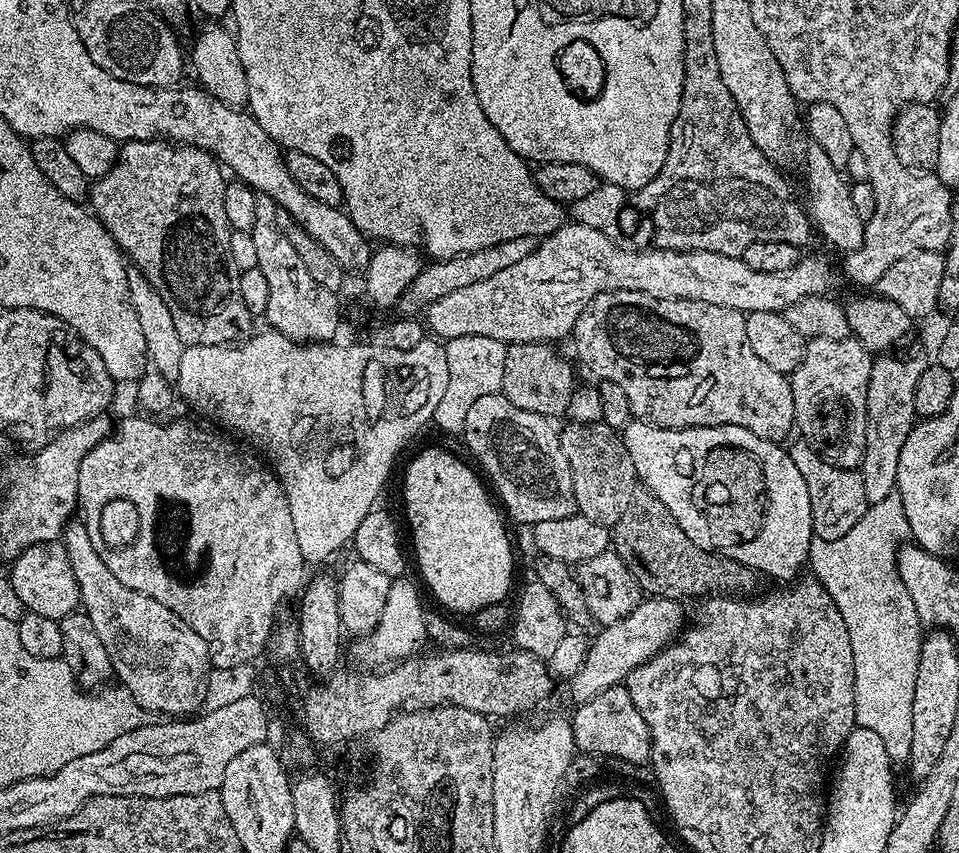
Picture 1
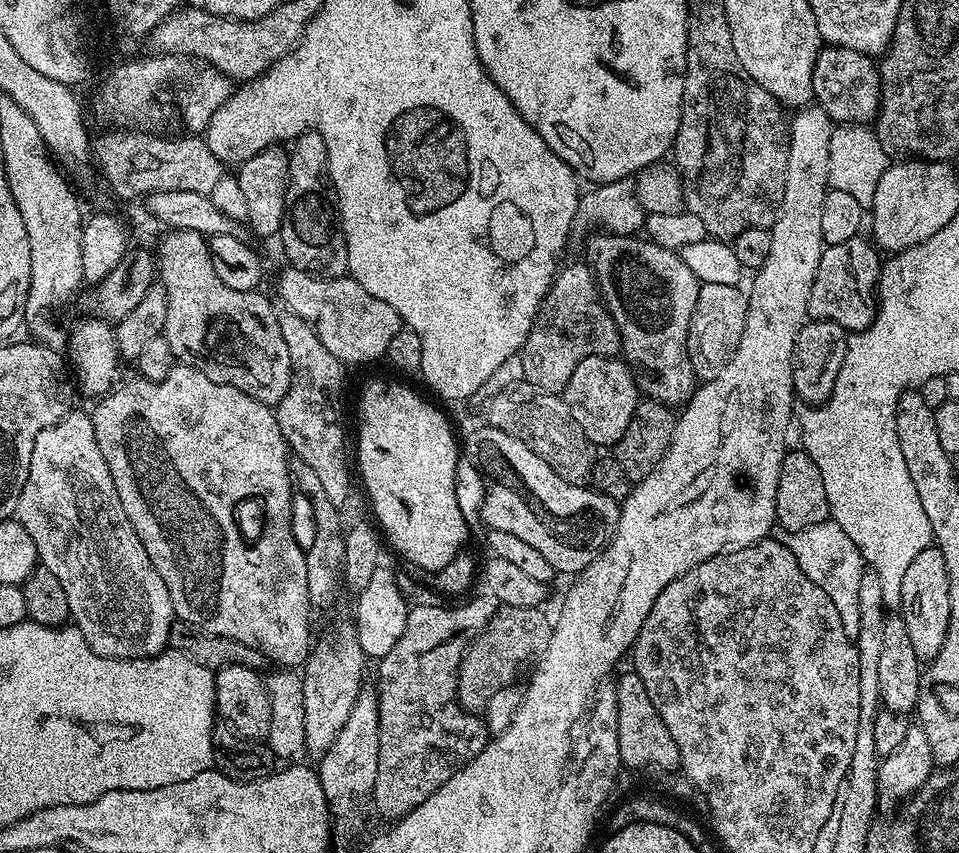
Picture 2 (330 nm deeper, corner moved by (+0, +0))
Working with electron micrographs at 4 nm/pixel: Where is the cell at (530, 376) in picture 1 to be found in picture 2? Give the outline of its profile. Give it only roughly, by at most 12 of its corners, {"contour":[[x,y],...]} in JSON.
{"contour":[[587,263],[552,280],[519,350],[523,379],[563,393],[582,358],[621,355]]}

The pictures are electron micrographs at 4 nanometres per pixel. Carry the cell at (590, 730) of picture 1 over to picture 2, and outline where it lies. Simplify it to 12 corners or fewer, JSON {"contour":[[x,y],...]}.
{"contour":[[642,678],[614,684],[625,769],[680,768]]}

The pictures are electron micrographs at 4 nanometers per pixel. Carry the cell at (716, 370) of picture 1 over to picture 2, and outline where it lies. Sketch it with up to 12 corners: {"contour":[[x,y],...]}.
{"contour":[[597,231],[586,263],[641,393],[698,384],[701,282],[679,251]]}

